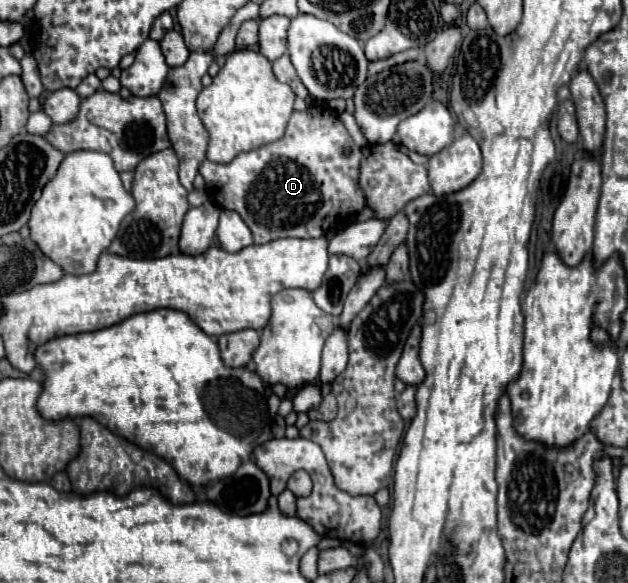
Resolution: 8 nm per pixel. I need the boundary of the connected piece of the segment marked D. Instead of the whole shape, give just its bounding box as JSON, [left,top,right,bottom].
[199,107,367,243]

